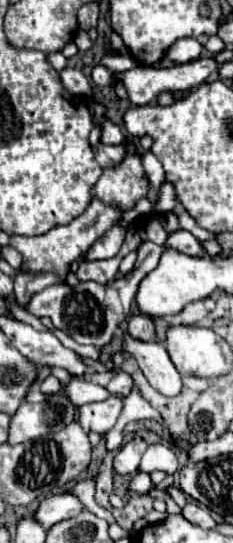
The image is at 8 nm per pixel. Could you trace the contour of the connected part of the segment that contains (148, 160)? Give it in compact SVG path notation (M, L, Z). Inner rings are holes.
M147 151L143 155L143 167L145 167L145 173L149 177L149 197L147 199L153 205L157 205L157 201L159 201L159 187L163 185L163 165L157 161L157 157L151 151Z

